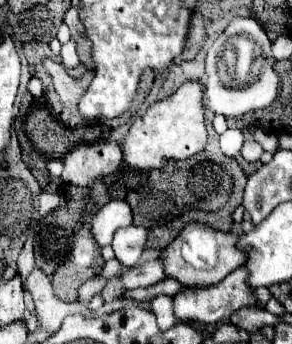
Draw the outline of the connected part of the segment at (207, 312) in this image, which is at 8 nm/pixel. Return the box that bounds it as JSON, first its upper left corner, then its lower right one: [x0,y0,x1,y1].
[174,267,260,323]

